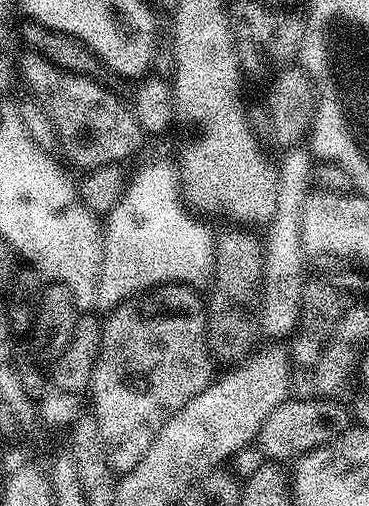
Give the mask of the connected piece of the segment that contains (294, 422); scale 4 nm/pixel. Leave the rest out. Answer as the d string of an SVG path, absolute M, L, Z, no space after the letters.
M315 397L313 399L286 399L262 423L258 430L256 443L270 461L287 461L301 457L307 451L314 451L323 447L329 439L334 438L339 431L345 431L351 426L352 419L347 408L340 403L333 403L330 399Z

